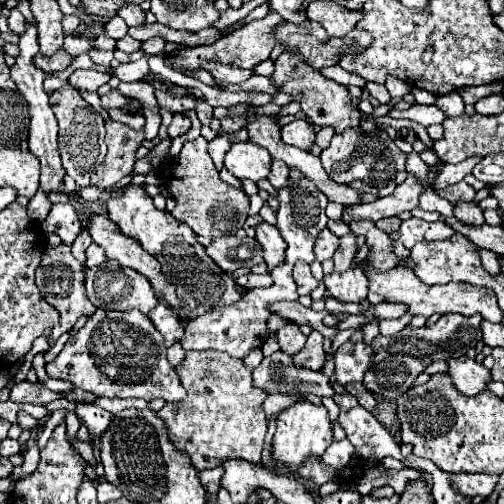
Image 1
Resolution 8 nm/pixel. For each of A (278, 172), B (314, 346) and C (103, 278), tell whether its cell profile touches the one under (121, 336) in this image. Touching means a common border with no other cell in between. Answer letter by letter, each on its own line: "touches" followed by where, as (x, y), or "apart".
A: apart
B: apart
C: touches (123, 310)

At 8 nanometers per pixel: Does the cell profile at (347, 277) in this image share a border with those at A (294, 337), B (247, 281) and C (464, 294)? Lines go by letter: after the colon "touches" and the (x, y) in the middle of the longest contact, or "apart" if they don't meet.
A: apart
B: apart
C: touches (368, 279)

